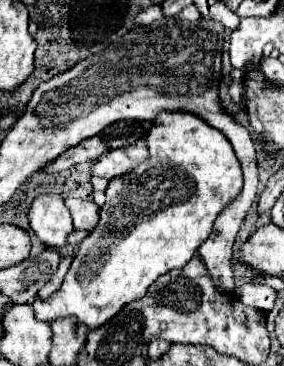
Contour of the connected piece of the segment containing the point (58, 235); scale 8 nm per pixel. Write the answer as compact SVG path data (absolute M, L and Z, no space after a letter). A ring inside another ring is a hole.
M40 195L32 201L28 211L32 231L50 247L62 247L72 233L70 211L60 195Z

